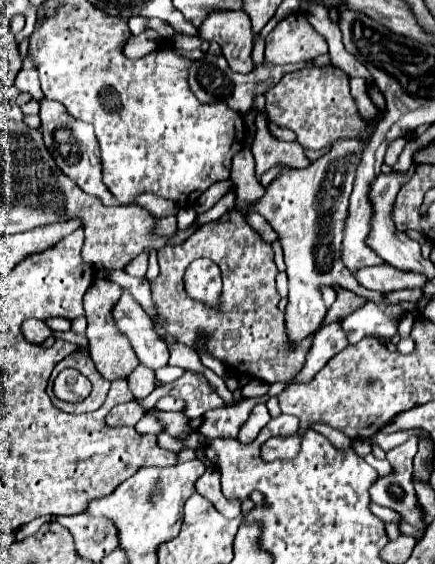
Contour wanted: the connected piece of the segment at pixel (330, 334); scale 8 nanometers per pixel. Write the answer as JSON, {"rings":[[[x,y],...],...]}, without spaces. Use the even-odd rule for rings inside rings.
{"rings":[[[340,324],[322,326],[322,330],[318,330],[318,334],[314,334],[314,344],[310,348],[310,354],[306,358],[302,372],[292,382],[310,382],[316,376],[316,372],[322,370],[322,366],[326,366],[326,362],[334,354],[344,350],[346,346],[348,346],[348,342],[346,342],[346,336],[342,334]]]}

